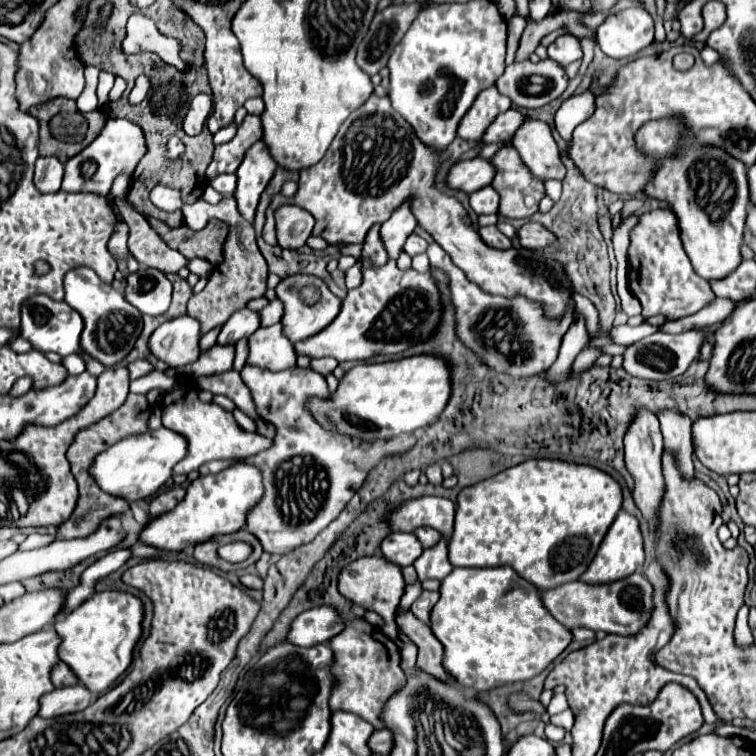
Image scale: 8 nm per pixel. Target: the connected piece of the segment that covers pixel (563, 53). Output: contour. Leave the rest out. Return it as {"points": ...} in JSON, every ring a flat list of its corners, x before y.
{"points":[[571,34,567,36,561,36,557,38,551,46,549,46,549,58,559,62,559,66,567,66,575,60,581,60,583,52,581,52,581,46,579,46,579,40]]}

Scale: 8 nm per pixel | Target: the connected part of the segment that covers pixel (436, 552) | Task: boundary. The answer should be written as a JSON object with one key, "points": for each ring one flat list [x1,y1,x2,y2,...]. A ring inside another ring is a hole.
{"points":[[439,542,433,548,423,550,423,554,415,562,419,580,443,580,451,570,451,562,447,558,447,542]]}

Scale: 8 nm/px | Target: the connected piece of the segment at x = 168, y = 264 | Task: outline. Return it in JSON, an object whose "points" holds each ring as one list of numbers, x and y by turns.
{"points":[[117,196,115,198,117,210,121,218,129,226,129,242,127,248,131,256,145,266,159,268,163,272,179,272,183,266,187,266,187,258,169,248,155,230,151,230,149,222,127,202,127,196]]}

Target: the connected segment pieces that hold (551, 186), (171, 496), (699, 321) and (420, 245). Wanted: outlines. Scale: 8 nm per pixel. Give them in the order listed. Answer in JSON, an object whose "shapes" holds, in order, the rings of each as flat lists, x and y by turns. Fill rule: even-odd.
{"shapes":[[[551,179,544,183,547,195,552,199,554,203,558,202,562,194,561,181]],[[173,486,173,488,161,492,159,496,155,496,149,502,149,516,157,518,157,516,173,510,177,506,177,502,183,500,183,496,185,496,185,488,181,488,181,486]],[[717,298,711,306,705,306,703,310,699,310,693,316,687,316,687,318,682,320,678,319,679,322,667,321,660,327,660,331,679,334,701,326,715,324,715,322,723,320,725,314,731,312,731,308,733,308,731,300]],[[411,234,411,238,407,238,405,242,405,248,403,248,411,258,417,256,417,254,423,254,427,250,427,242,423,238,419,238,417,234]]]}

